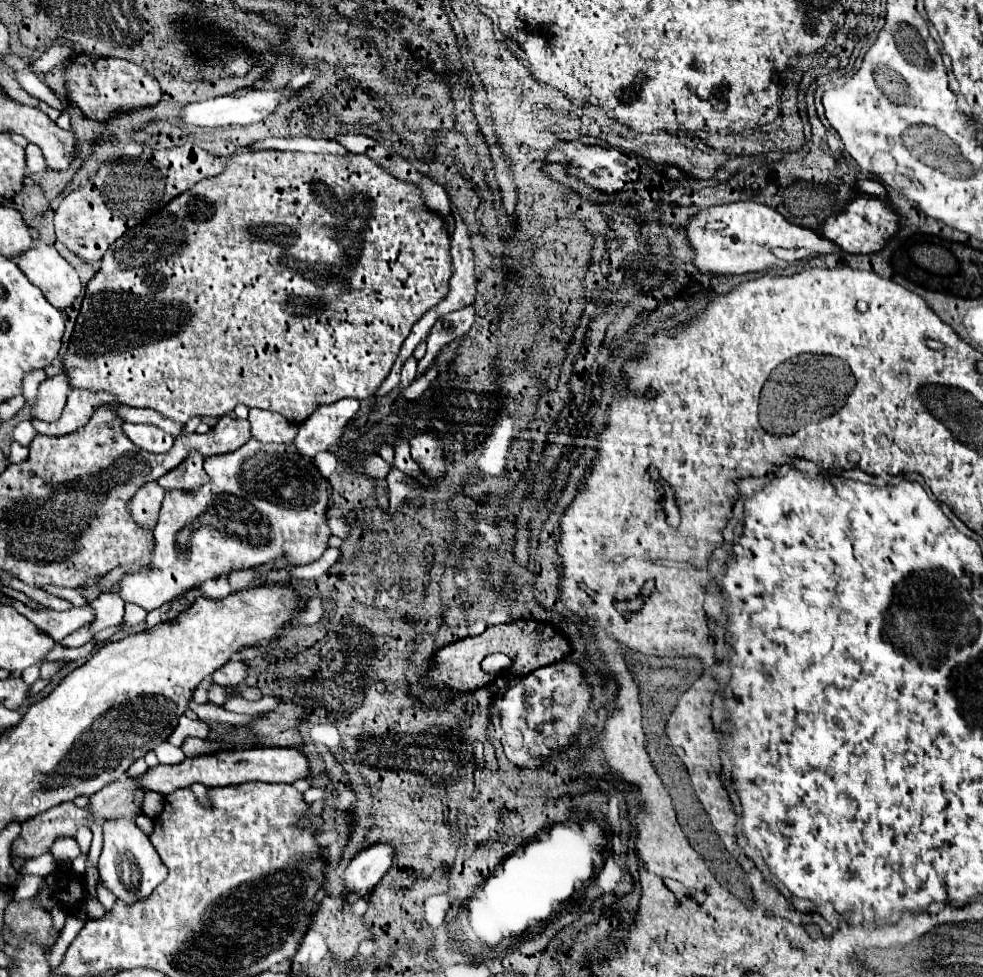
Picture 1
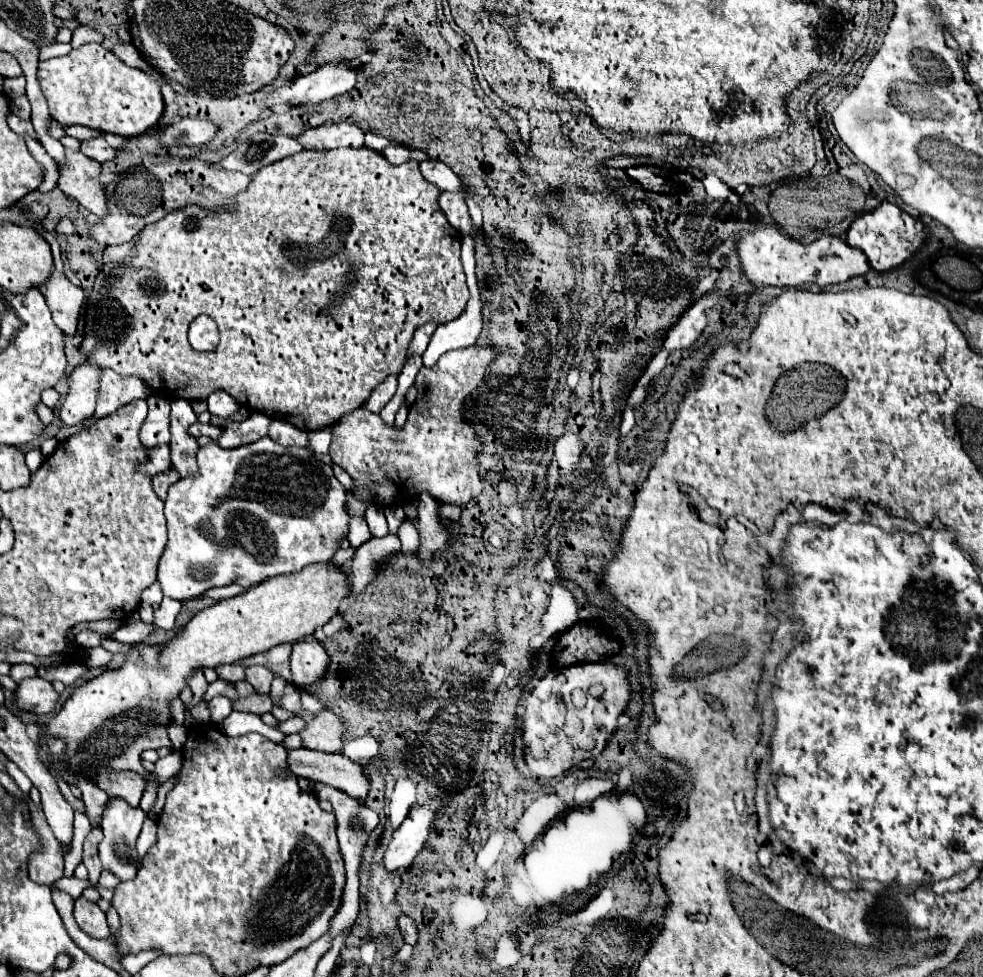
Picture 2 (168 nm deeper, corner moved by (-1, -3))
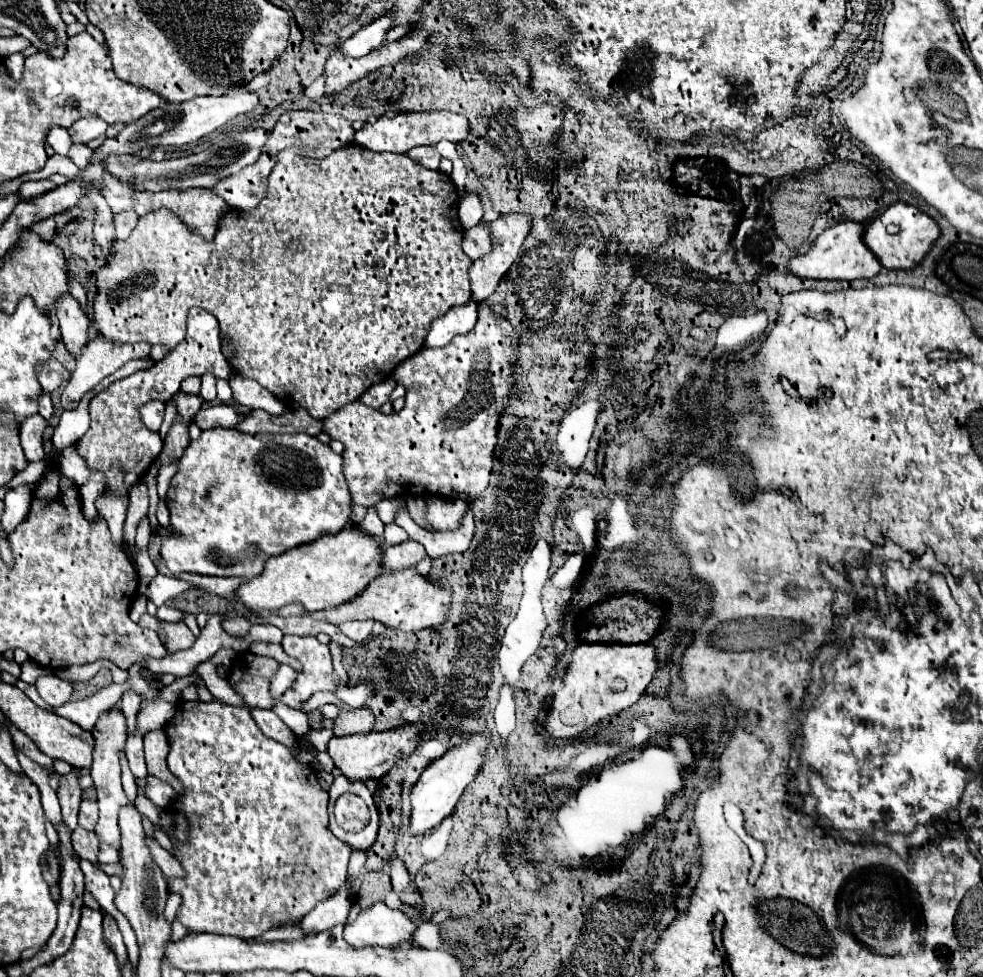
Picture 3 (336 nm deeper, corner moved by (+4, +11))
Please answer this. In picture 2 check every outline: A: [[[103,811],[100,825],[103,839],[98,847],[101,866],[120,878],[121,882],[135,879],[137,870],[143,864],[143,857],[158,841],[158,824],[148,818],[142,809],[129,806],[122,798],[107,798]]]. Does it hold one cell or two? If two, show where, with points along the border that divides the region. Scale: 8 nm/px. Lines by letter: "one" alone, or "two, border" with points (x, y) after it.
A: two, border (147, 816), (141, 823), (142, 825), (135, 841), (135, 863), (137, 869)

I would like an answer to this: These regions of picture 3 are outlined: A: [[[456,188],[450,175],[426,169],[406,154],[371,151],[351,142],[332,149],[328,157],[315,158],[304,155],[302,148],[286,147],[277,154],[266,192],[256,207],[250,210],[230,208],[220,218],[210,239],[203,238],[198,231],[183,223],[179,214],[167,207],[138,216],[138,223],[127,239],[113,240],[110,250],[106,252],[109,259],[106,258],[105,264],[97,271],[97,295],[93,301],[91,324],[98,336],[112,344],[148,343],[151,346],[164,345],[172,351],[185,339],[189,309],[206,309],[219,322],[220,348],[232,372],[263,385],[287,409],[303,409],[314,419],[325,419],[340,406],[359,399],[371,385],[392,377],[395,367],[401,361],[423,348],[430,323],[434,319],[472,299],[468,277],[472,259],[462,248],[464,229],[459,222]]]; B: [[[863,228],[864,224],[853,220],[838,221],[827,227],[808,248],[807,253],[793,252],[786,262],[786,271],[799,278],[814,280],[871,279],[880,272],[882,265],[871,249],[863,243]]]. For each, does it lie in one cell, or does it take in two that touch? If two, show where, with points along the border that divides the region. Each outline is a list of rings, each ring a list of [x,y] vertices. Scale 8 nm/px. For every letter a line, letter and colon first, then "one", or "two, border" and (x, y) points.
A: one
B: one

